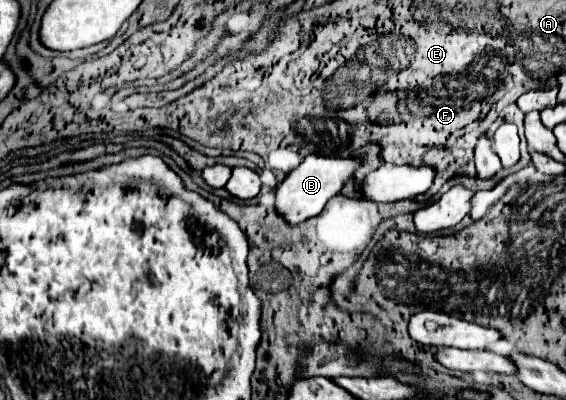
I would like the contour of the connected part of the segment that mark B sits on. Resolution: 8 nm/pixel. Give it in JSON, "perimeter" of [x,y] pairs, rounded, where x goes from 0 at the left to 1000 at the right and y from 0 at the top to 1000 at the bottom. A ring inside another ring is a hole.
{"perimeter":[[[544,388],[519,428],[505,438],[498,458],[488,468],[488,503],[484,523],[488,538],[498,543],[509,563],[527,563],[541,553],[544,543],[562,538],[580,498],[587,498],[594,483],[601,483],[608,448],[622,438],[622,428],[636,413],[633,398],[597,398],[597,393],[565,393],[565,388]]]}

